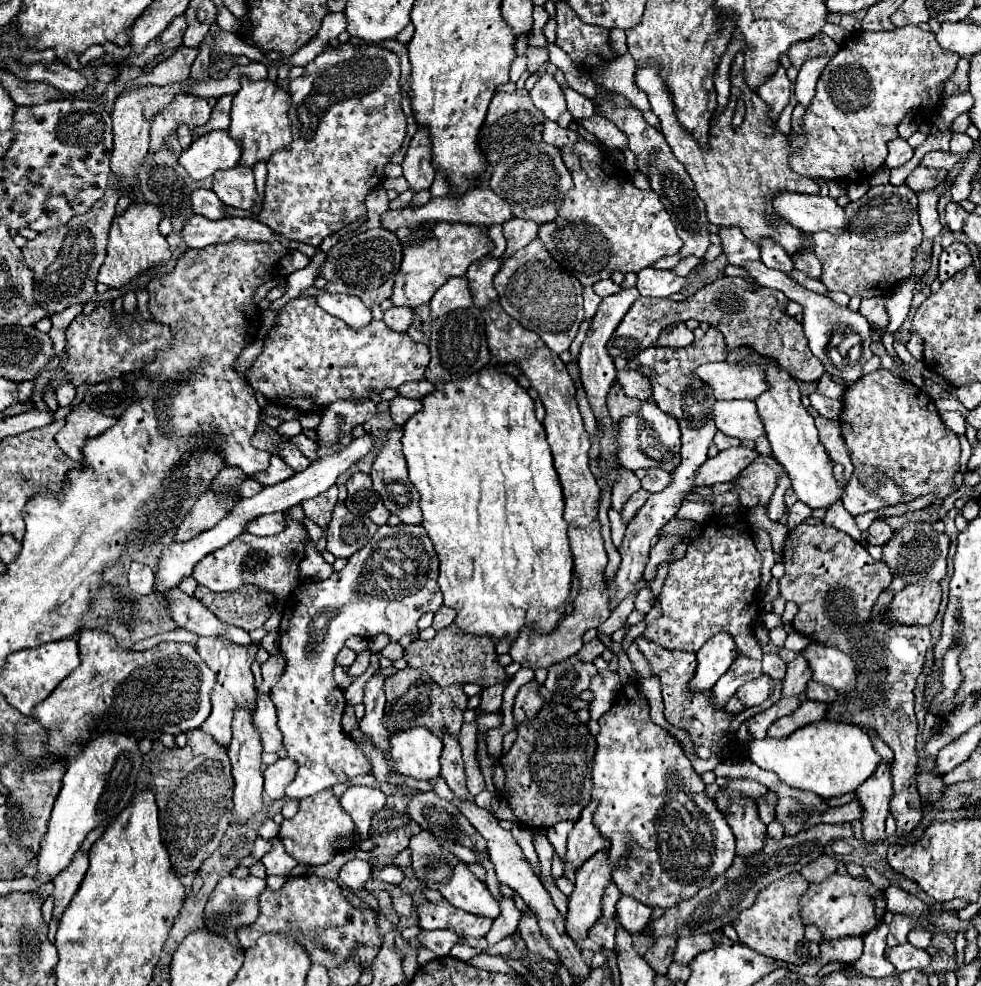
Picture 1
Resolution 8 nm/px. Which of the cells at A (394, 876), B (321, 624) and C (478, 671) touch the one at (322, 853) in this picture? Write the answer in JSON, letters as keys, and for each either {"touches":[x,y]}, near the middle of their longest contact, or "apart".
{"A":"apart","B":{"touches":[314,793]},"C":"apart"}

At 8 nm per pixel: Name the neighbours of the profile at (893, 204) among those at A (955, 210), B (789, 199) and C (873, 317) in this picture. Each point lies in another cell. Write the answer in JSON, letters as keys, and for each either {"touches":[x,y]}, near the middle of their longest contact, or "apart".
{"A":"apart","B":{"touches":[830,231]},"C":{"touches":[874,295]}}

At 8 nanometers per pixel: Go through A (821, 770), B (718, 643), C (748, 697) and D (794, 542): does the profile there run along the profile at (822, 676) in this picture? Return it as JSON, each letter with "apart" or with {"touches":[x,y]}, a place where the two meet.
{"A":"apart","B":"apart","C":"apart","D":{"touches":[851,659]}}

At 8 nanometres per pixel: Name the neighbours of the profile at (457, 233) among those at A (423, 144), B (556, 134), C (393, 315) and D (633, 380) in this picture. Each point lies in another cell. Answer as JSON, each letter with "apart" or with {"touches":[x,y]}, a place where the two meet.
{"A":"apart","B":"apart","C":{"touches":[402,306]},"D":"apart"}

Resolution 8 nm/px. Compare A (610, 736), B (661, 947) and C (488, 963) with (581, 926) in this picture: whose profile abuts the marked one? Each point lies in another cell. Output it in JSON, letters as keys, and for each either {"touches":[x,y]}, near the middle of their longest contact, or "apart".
{"A":{"touches":[610,864]},"B":"apart","C":"apart"}

